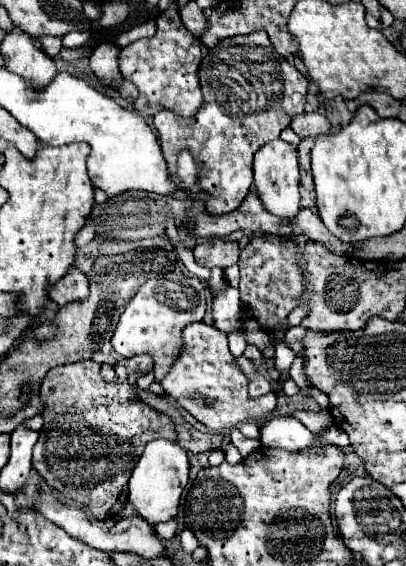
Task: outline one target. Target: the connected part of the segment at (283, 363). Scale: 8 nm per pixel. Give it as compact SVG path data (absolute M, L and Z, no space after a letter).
M284 342L276 344L276 366L278 366L280 372L284 374L284 380L288 378L288 368L290 368L290 364L292 364L292 350L290 350Z

